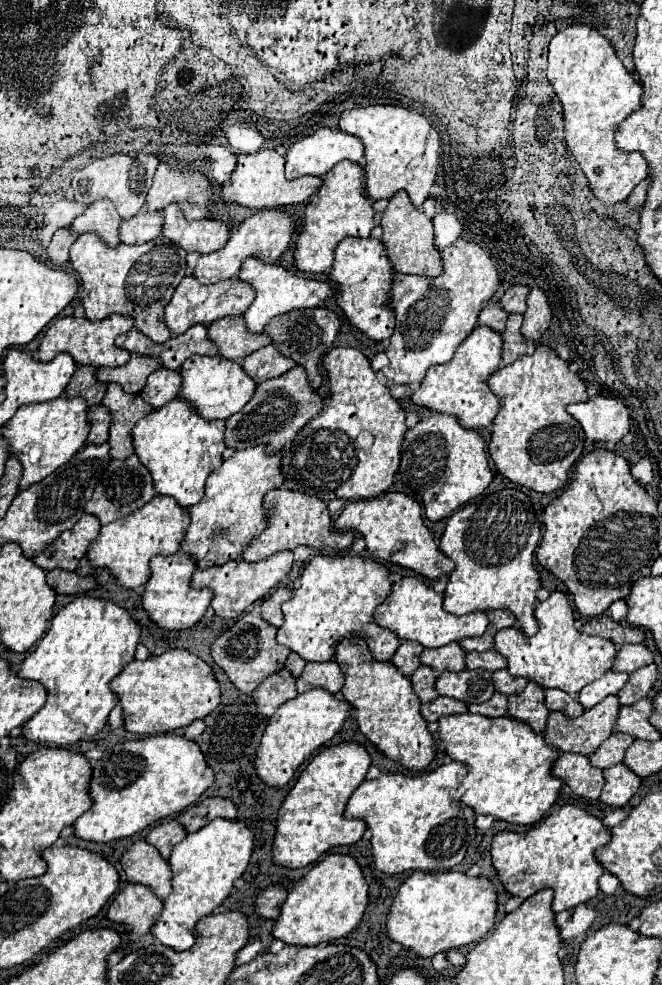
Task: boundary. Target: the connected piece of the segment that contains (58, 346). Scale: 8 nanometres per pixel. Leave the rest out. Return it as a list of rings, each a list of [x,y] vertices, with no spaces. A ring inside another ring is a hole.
[[[65,316],[57,318],[45,332],[39,346],[39,360],[49,362],[59,352],[69,352],[77,364],[93,364],[99,366],[123,366],[131,358],[131,352],[123,352],[123,348],[115,348],[115,338],[133,328],[131,316],[107,316],[107,320],[87,320],[85,316]]]

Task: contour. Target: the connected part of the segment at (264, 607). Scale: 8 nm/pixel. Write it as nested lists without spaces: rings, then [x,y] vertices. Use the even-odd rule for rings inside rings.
[[[279,588],[275,590],[263,604],[261,604],[261,614],[267,622],[271,622],[273,626],[281,626],[283,624],[283,612],[281,612],[281,604],[287,602],[291,598],[293,590],[291,588]]]

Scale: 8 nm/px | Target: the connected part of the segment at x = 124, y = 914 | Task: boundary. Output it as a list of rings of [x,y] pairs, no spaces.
[[[127,884],[109,904],[109,920],[123,922],[125,930],[133,936],[143,936],[155,924],[155,916],[163,910],[159,900],[145,884]]]

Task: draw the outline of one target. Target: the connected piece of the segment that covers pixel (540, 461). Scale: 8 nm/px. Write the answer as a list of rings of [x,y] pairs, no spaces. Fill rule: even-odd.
[[[539,344],[533,354],[525,354],[513,364],[499,368],[489,378],[489,386],[503,398],[503,406],[493,420],[489,442],[489,454],[499,472],[511,482],[543,494],[561,490],[585,442],[581,424],[567,412],[569,404],[589,400],[579,372],[571,372],[569,362],[559,358],[551,346]]]

